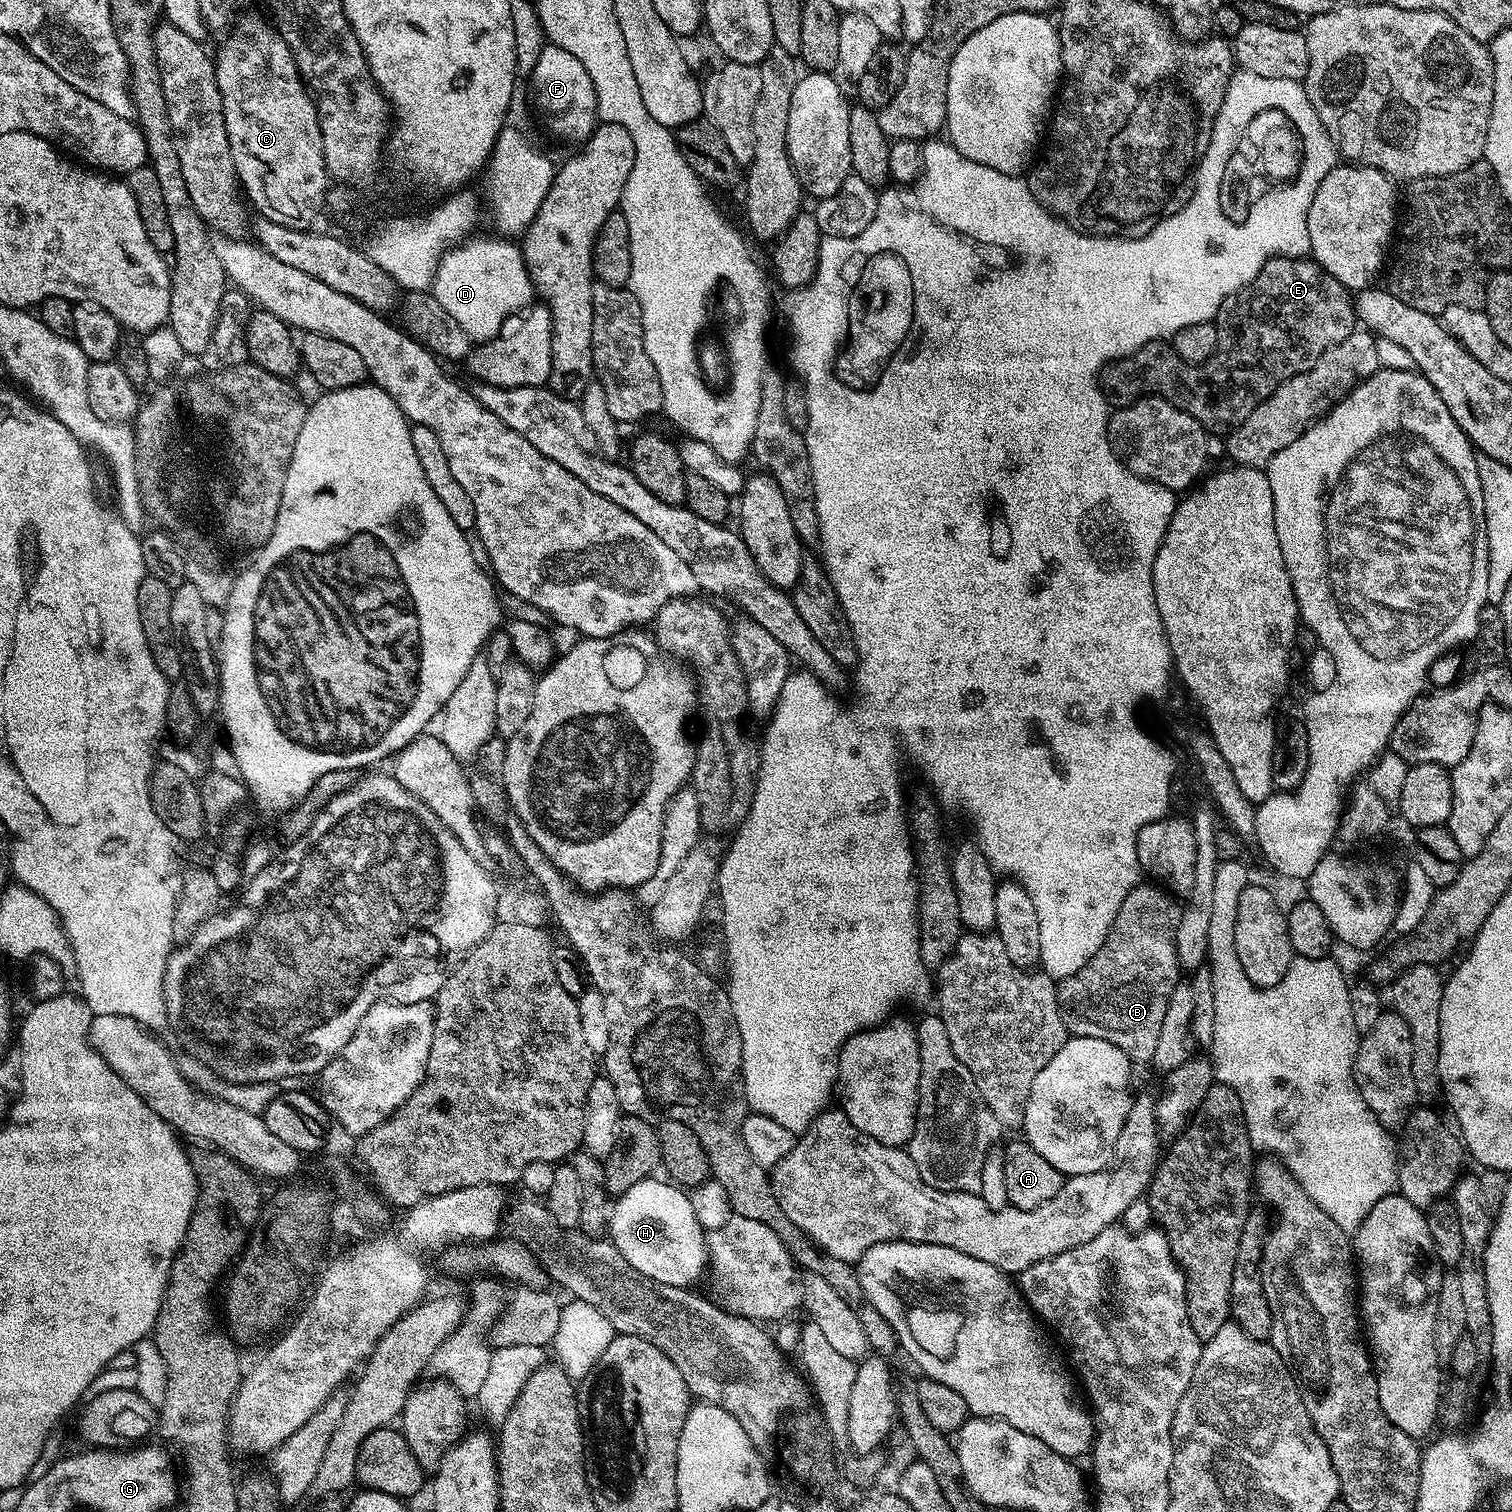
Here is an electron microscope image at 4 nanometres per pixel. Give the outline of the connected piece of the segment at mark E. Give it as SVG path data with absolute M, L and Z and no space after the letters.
M1271 256L1262 266L1262 270L1258 270L1256 277L1245 288L1230 294L1224 299L1222 306L1216 312L1214 323L1218 330L1218 346L1216 347L1216 353L1202 365L1197 366L1182 362L1182 358L1178 358L1178 354L1172 348L1171 343L1163 340L1151 340L1149 344L1142 346L1132 355L1123 356L1121 360L1113 360L1102 373L1103 387L1108 390L1116 388L1116 392L1109 391L1107 393L1106 399L1109 405L1113 409L1125 408L1136 400L1143 400L1145 396L1160 396L1166 402L1178 406L1178 410L1193 416L1204 427L1205 432L1209 434L1215 434L1215 432L1227 434L1242 422L1246 422L1246 418L1250 418L1250 414L1254 409L1263 400L1270 398L1270 394L1274 394L1274 390L1278 390L1278 386L1282 386L1282 382L1310 370L1314 366L1314 362L1318 362L1318 358L1322 358L1322 354L1329 346L1338 346L1338 342L1342 342L1342 338L1350 338L1350 334L1357 331L1358 328L1353 293L1346 286L1342 286L1342 282L1338 282L1338 278L1334 278L1322 265L1317 264L1315 260L1308 256Z

